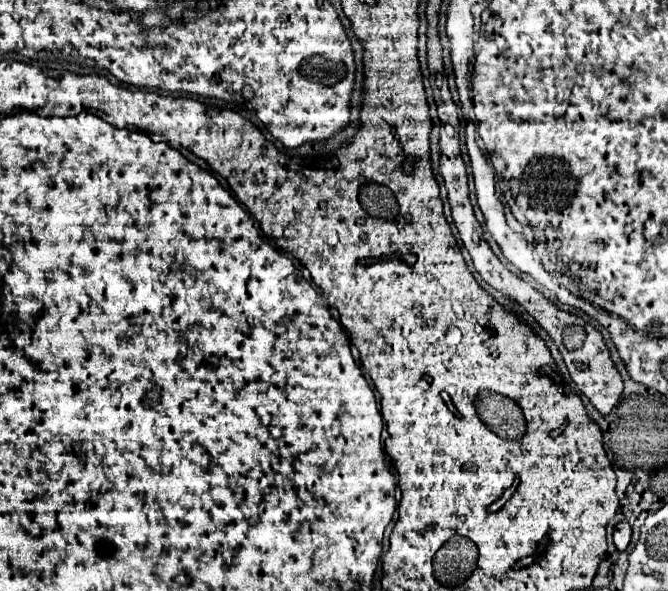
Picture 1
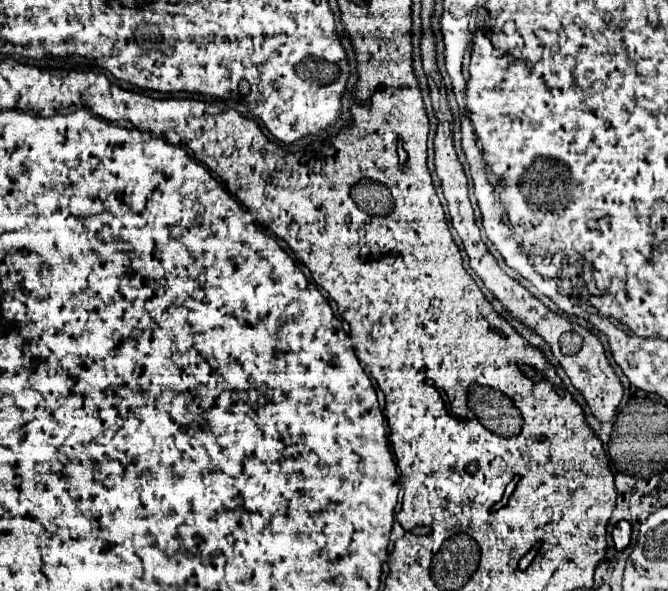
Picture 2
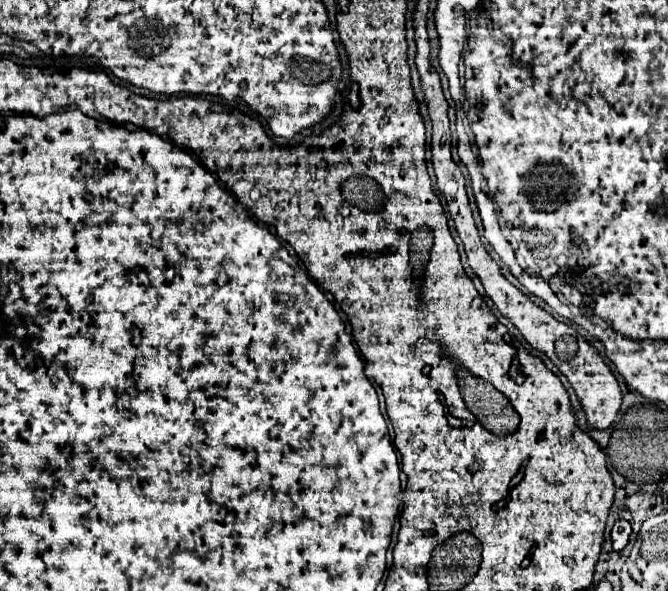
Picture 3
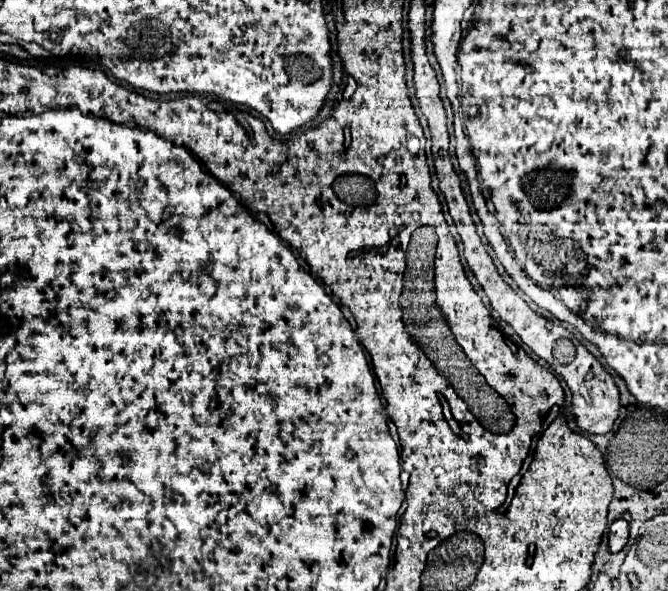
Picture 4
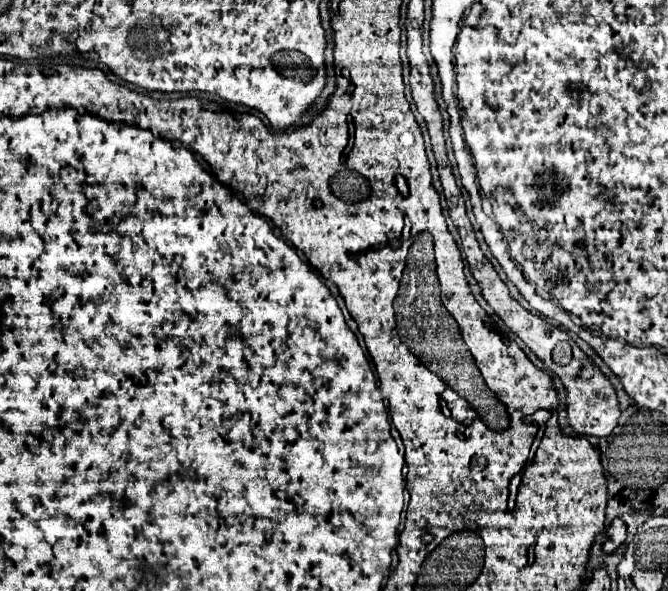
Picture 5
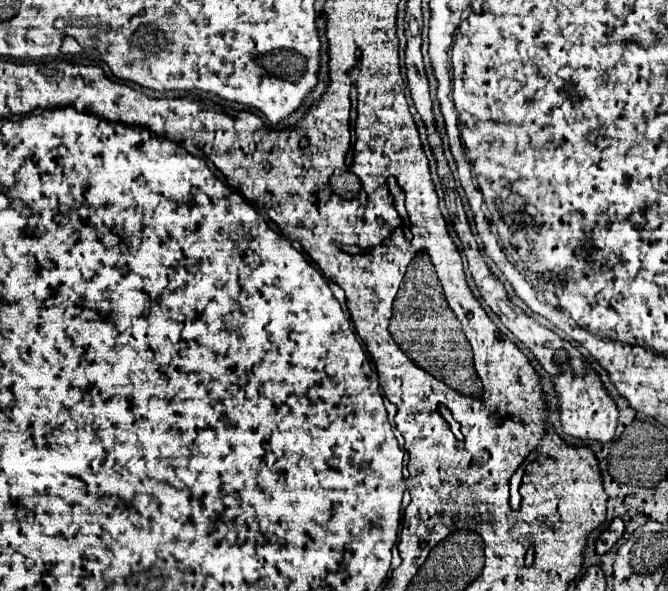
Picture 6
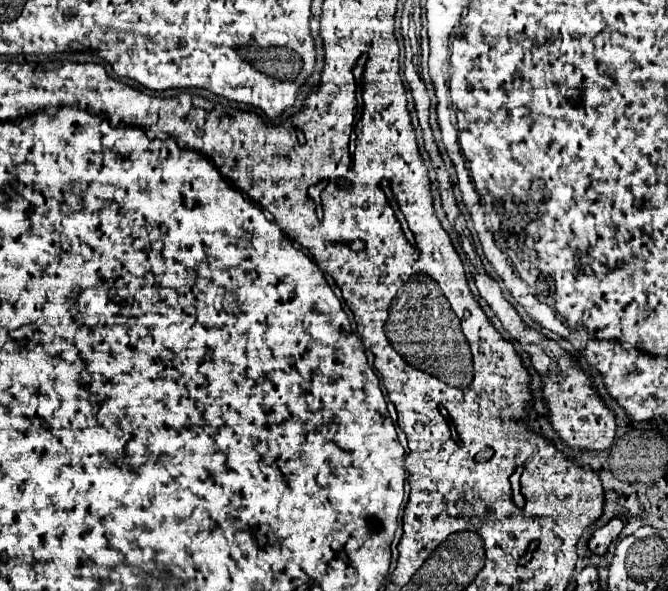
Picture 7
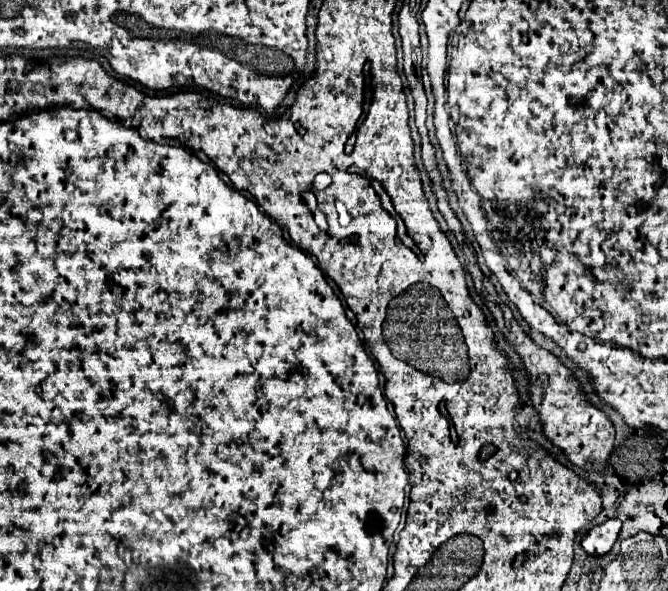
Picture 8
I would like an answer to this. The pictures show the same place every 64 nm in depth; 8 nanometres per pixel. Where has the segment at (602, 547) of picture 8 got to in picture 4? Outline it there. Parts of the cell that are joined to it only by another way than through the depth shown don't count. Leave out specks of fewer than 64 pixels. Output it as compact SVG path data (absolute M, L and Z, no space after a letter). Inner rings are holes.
M618 518L618 520L614 520L612 526L610 526L608 550L610 550L610 552L620 552L626 542L628 542L628 522L626 522L624 518Z

